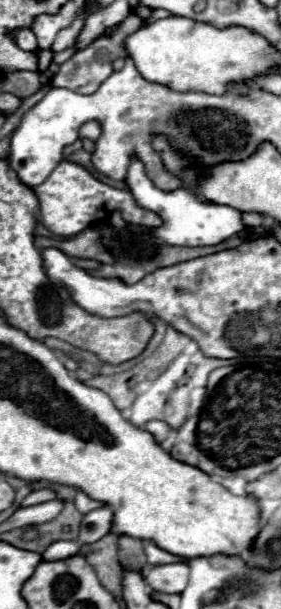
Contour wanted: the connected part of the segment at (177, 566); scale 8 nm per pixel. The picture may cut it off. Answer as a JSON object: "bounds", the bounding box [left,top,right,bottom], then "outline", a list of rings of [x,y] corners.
{"bounds":[145,561,189,593],"outline":[[[181,561],[181,563],[173,563],[173,565],[151,567],[145,581],[153,591],[183,593],[183,589],[187,587],[187,577],[189,577],[189,565],[185,561]]]}

